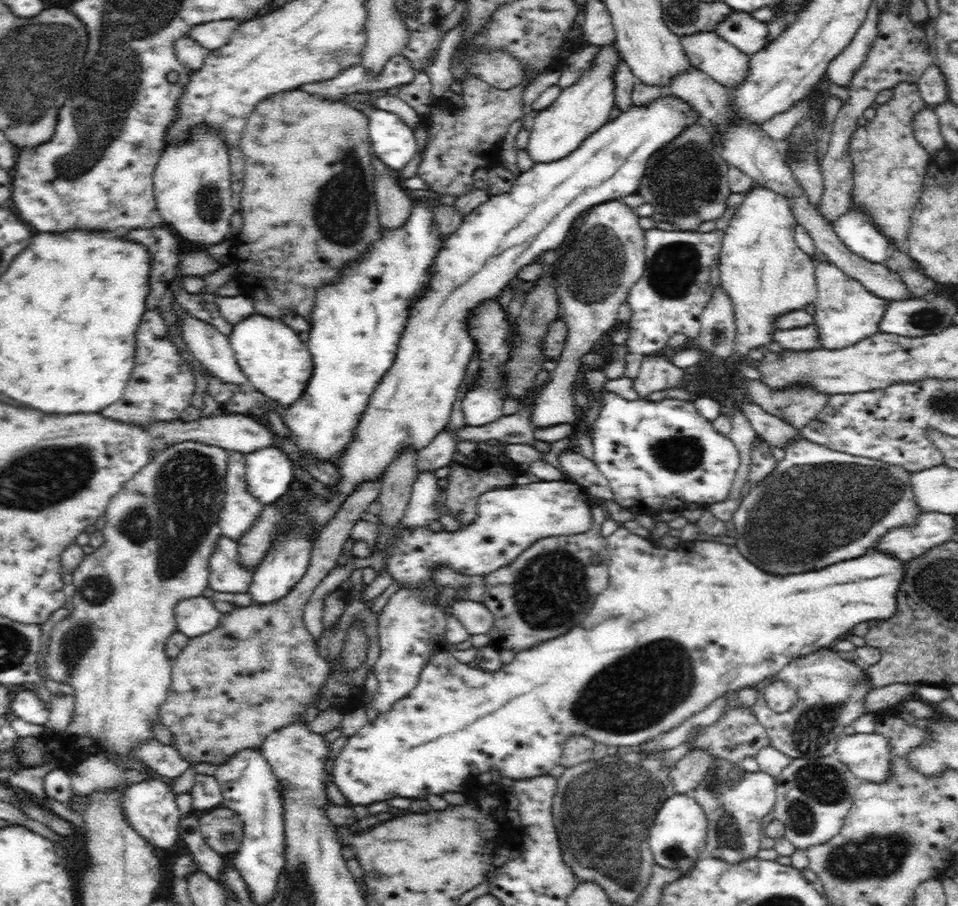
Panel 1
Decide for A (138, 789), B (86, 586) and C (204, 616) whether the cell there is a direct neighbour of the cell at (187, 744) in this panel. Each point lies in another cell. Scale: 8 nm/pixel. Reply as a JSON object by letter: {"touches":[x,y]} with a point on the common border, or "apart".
{"A":"apart","B":{"touches":[168,691]},"C":{"touches":[211,629]}}

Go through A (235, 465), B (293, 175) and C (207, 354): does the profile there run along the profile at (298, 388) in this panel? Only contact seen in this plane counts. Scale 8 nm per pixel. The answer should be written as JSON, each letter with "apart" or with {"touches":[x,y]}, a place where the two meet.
{"A":"apart","B":{"touches":[267,316]},"C":{"touches":[237,361]}}

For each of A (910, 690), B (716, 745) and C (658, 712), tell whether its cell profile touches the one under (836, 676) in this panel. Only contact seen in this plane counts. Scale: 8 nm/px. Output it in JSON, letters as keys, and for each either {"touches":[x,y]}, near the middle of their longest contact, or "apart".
{"A":{"touches":[863,700]},"B":{"touches":[761,725]},"C":{"touches":[791,661]}}

